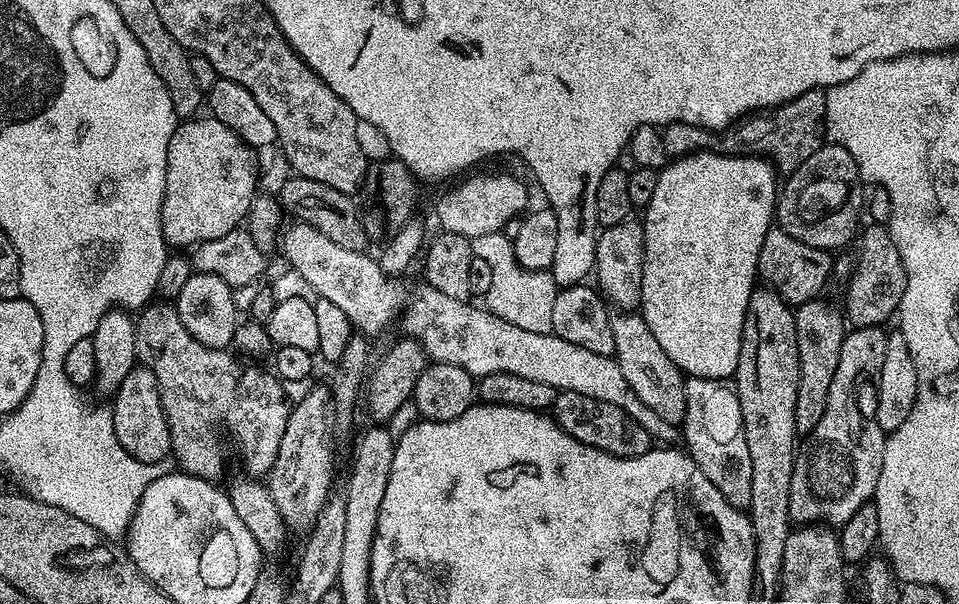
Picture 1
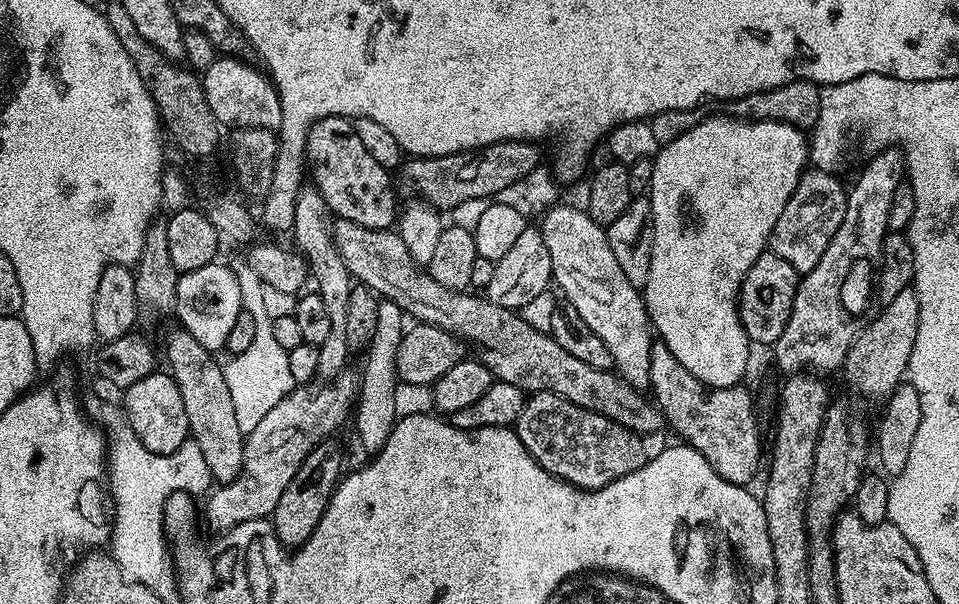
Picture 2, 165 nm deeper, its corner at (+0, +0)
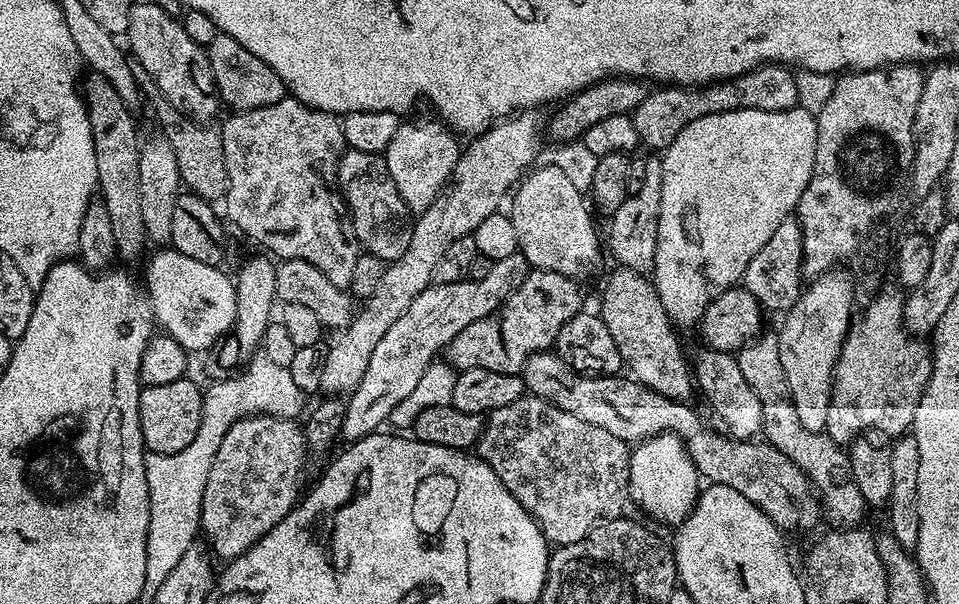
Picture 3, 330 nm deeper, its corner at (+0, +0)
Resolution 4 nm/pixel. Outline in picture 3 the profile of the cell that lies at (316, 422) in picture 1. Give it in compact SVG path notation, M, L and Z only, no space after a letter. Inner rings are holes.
M288 94L274 102L274 106L262 106L258 110L232 112L225 124L219 125L222 134L222 150L226 158L228 192L222 201L227 219L240 232L261 244L273 257L280 260L301 260L318 266L334 286L351 289L354 278L354 262L362 255L362 249L352 235L352 222L344 197L334 187L336 166L346 151L344 125L331 112L323 112L303 104Z

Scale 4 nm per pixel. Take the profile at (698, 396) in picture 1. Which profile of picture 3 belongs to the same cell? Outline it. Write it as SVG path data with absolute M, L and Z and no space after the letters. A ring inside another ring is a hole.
M619 266L613 269L604 286L604 297L600 300L598 314L602 322L606 322L606 330L610 330L614 346L618 346L623 367L629 368L627 371L645 388L668 399L691 401L692 392L694 396L694 372L690 360L684 357L680 349L677 329L668 319L662 298L658 298L656 293L655 283L645 273Z

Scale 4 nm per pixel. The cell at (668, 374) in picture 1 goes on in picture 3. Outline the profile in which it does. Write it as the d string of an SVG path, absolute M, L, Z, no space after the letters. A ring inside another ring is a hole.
M559 163L539 168L519 181L511 197L510 215L514 234L518 234L518 250L533 269L541 272L557 272L573 278L588 276L600 264L600 248L602 252L602 236L596 233L592 222L593 209L585 193L574 186L571 175Z

